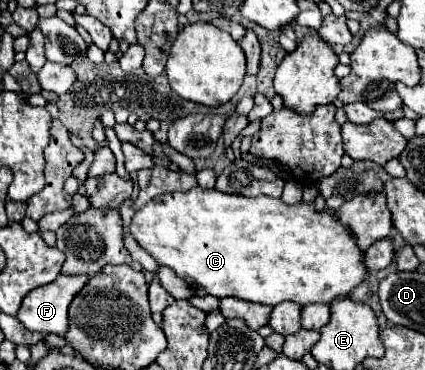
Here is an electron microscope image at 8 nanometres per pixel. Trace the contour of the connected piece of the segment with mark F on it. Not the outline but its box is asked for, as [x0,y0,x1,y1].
[17,274,87,336]

